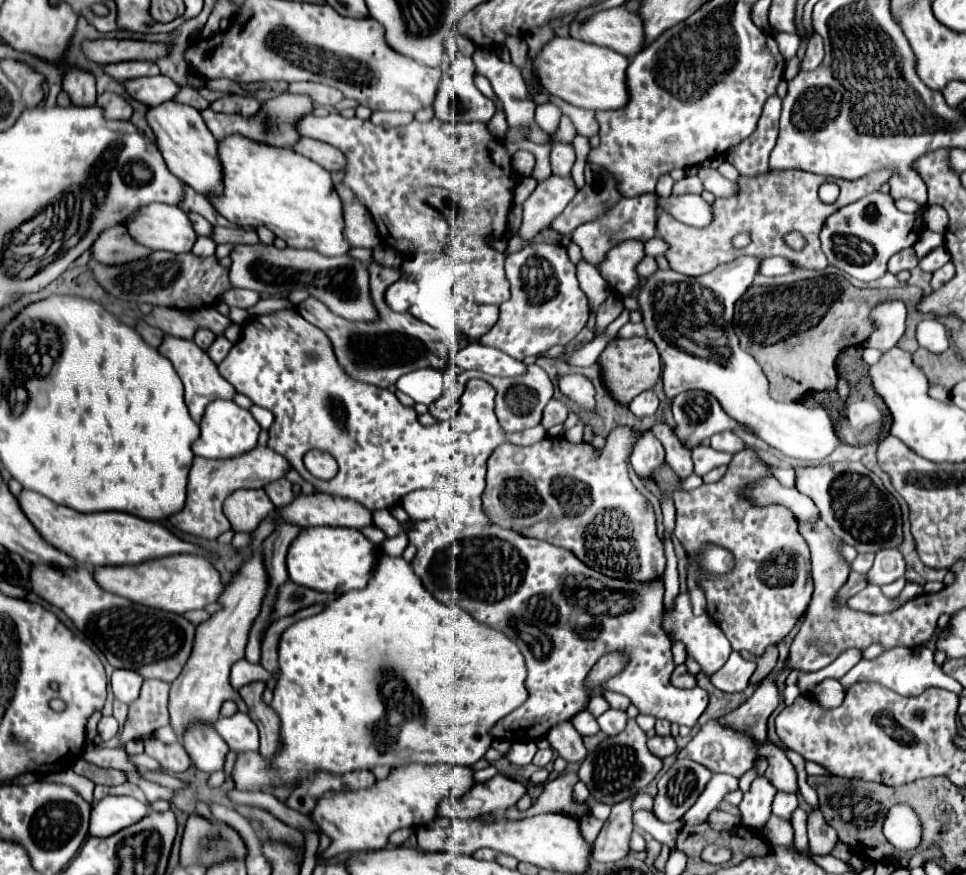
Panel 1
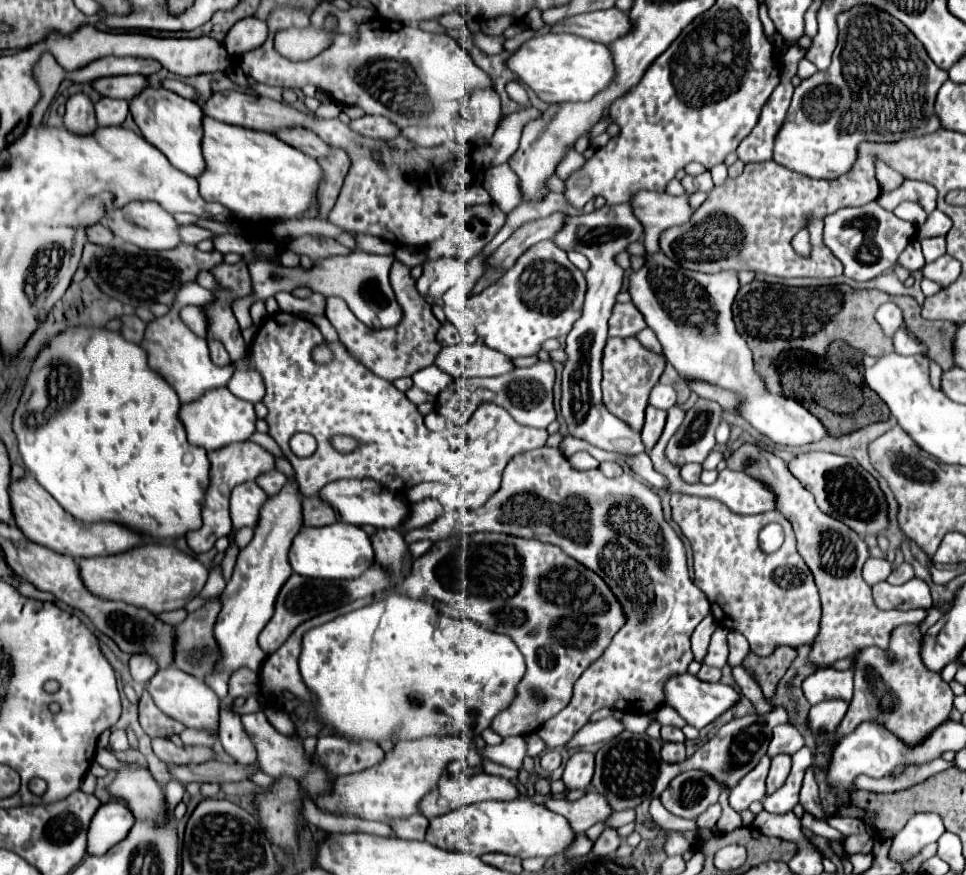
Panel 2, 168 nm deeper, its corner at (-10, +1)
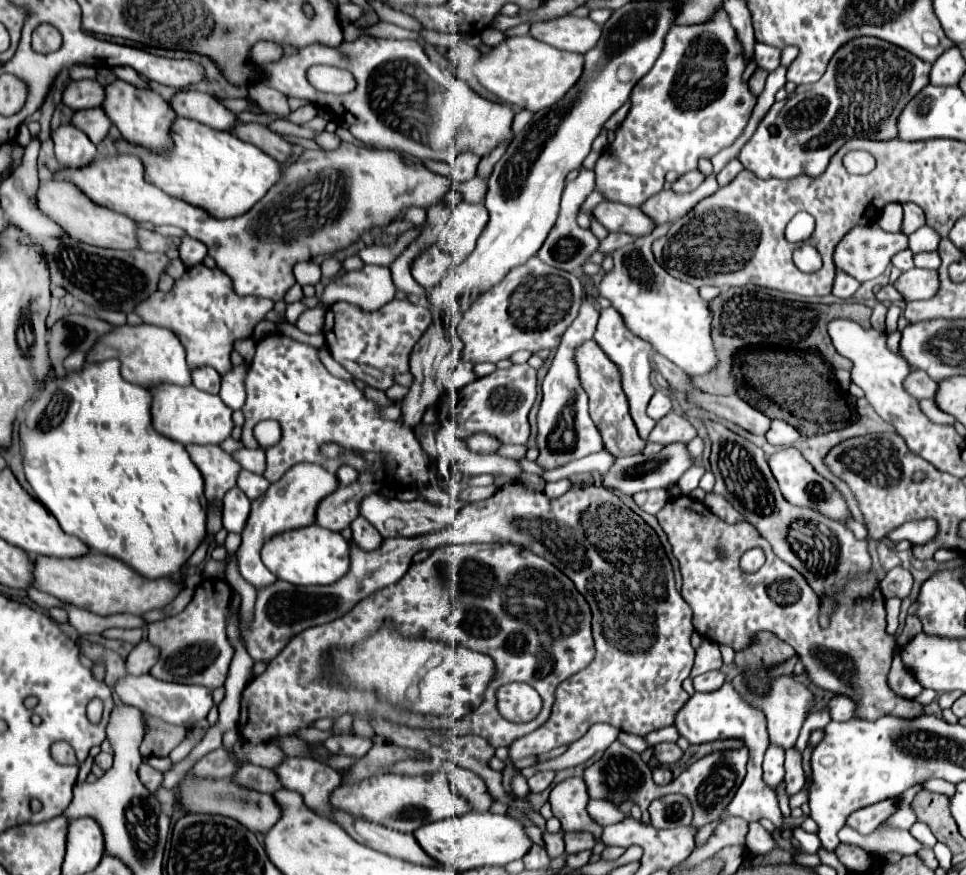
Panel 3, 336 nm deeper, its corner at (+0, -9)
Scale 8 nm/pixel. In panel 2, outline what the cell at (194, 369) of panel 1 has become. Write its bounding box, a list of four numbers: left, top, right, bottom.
[140,281,232,403]

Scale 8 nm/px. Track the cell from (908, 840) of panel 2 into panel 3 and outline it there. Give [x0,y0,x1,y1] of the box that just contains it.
[910,821,936,847]

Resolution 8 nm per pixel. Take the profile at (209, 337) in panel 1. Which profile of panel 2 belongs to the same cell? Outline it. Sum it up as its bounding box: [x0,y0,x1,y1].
[208,341,230,367]

